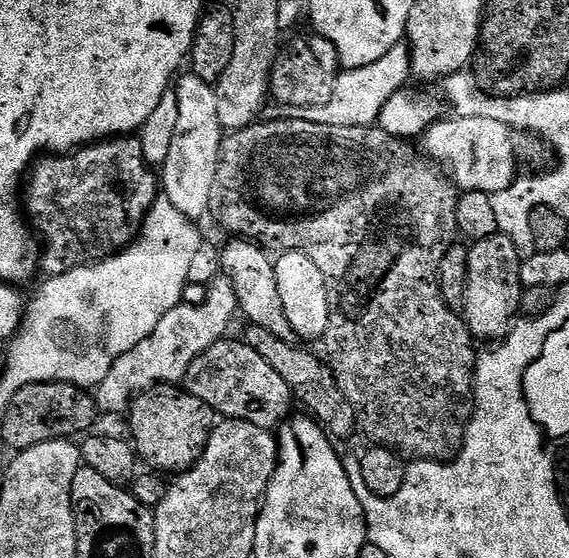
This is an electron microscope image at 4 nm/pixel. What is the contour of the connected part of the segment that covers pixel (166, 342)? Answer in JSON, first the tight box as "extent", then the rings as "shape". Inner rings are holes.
{"extent":[93,276,239,415],"shape":[[[226,276],[218,277],[213,280],[210,279],[205,304],[174,306],[172,310],[165,312],[161,324],[157,324],[157,328],[153,332],[149,332],[149,336],[145,336],[145,340],[141,340],[141,344],[137,344],[137,348],[129,348],[129,352],[122,354],[113,364],[113,368],[109,368],[109,376],[105,376],[105,380],[101,380],[101,384],[94,387],[93,390],[95,403],[99,405],[102,413],[122,415],[139,394],[152,390],[154,386],[182,383],[187,377],[193,360],[197,360],[197,356],[201,356],[201,352],[205,352],[213,344],[224,341],[226,334],[223,333],[230,328],[235,314],[237,318],[239,300],[234,282]]]}

